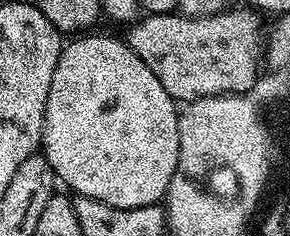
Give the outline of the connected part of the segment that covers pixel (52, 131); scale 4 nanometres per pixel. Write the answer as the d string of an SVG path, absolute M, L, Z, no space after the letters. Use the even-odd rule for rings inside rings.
M81 35L64 46L61 50L61 58L55 67L55 75L51 75L51 89L47 91L47 105L45 107L45 122L41 131L40 152L51 163L53 176L58 182L70 185L74 194L99 199L111 207L130 209L131 207L147 207L156 205L164 198L169 190L171 179L175 175L175 167L179 159L179 131L177 119L179 116L178 102L174 101L167 91L163 91L163 83L155 79L155 71L139 59L139 55L124 40L116 41L113 37L89 37L93 35Z

